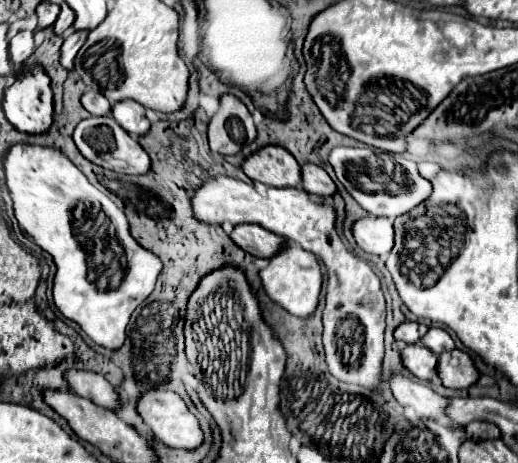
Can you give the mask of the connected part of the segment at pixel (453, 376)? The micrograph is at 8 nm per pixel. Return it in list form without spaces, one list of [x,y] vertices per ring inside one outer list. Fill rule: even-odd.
[[[451,349],[439,355],[437,371],[441,385],[447,389],[469,389],[479,379],[473,359],[459,349]]]

